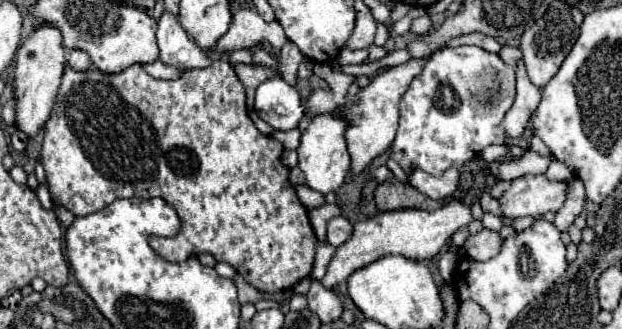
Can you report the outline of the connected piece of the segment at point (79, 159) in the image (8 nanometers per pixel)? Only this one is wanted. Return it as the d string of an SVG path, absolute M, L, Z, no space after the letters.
M215 60L213 66L203 68L203 70L183 70L181 78L177 78L177 80L155 80L153 76L149 76L145 72L145 68L141 64L133 64L123 72L107 74L107 76L99 70L75 72L71 68L65 68L55 108L53 108L47 124L45 124L41 162L45 166L47 186L49 186L53 202L59 204L59 206L65 206L69 212L73 212L73 216L89 216L97 210L103 210L105 206L109 206L111 202L115 202L119 198L143 198L143 200L163 198L179 214L181 228L171 238L151 236L153 240L151 240L149 246L157 254L161 254L161 258L165 258L167 262L185 262L191 256L199 256L203 252L209 252L209 254L215 256L217 262L231 264L259 292L281 292L281 290L293 288L299 280L303 280L305 276L311 274L317 238L315 238L315 232L311 228L307 208L299 202L295 188L289 180L289 166L283 164L283 146L273 136L265 136L255 128L253 120L247 114L243 84L239 82L233 66L225 60Z

